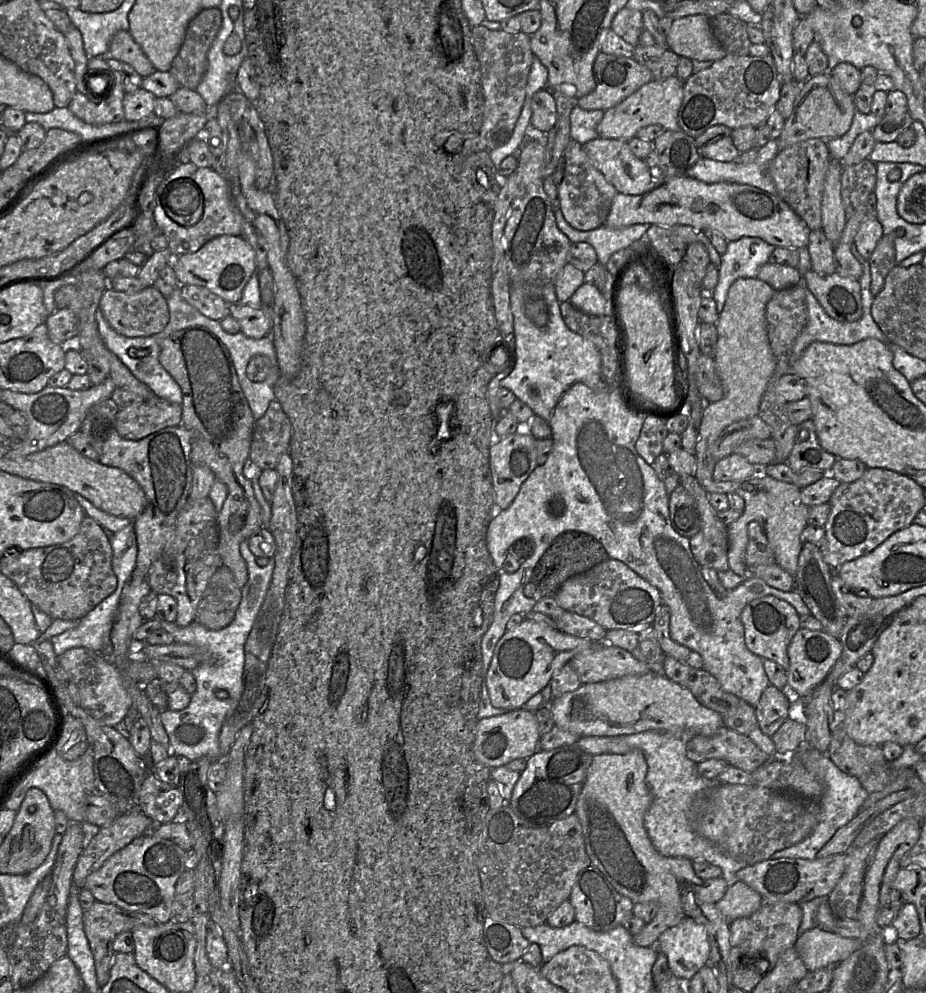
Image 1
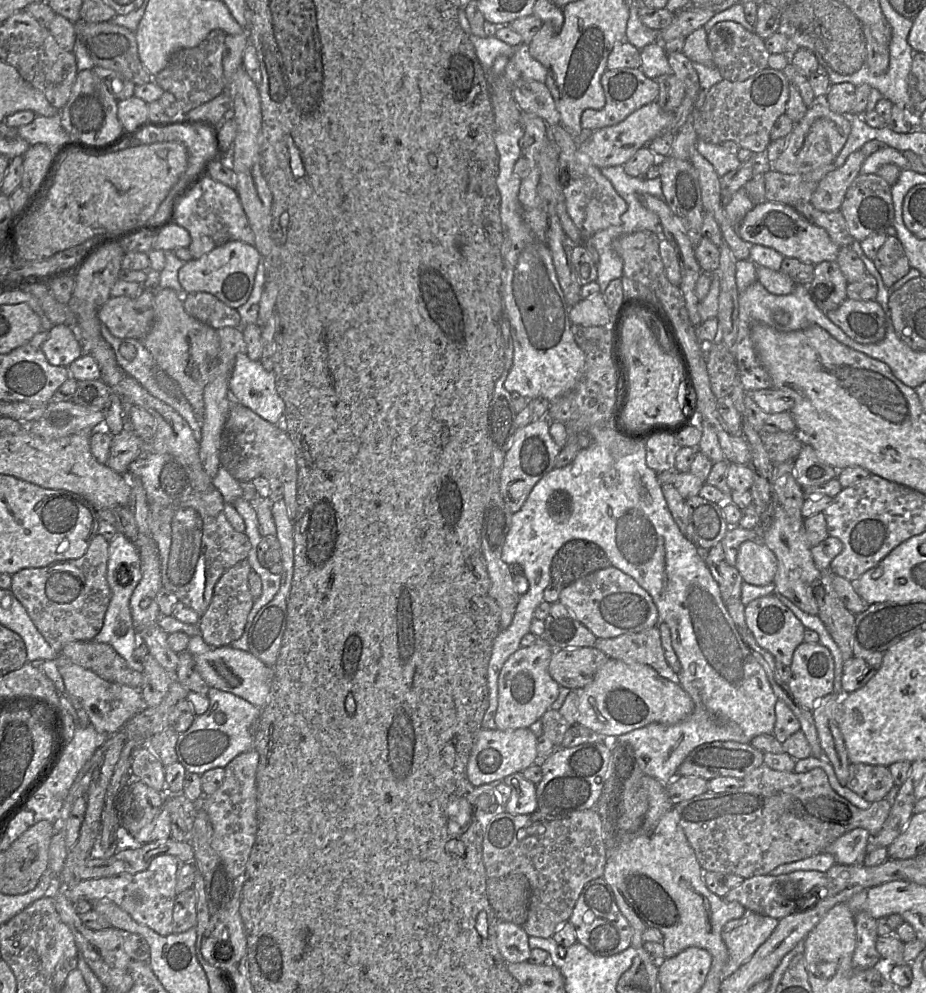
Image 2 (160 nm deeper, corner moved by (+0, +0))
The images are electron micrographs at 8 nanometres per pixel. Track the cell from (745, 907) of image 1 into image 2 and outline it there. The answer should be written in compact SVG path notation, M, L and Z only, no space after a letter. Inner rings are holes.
M746 909L742 917L727 922L722 938L727 946L729 958L723 968L727 977L741 965L747 963L777 928L779 920L760 915Z

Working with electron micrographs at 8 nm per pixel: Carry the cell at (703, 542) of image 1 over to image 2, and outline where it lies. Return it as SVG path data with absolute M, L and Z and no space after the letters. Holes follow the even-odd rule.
M721 542L707 551L704 562L720 588L725 605L728 599L740 600L744 581L737 568L726 562Z

